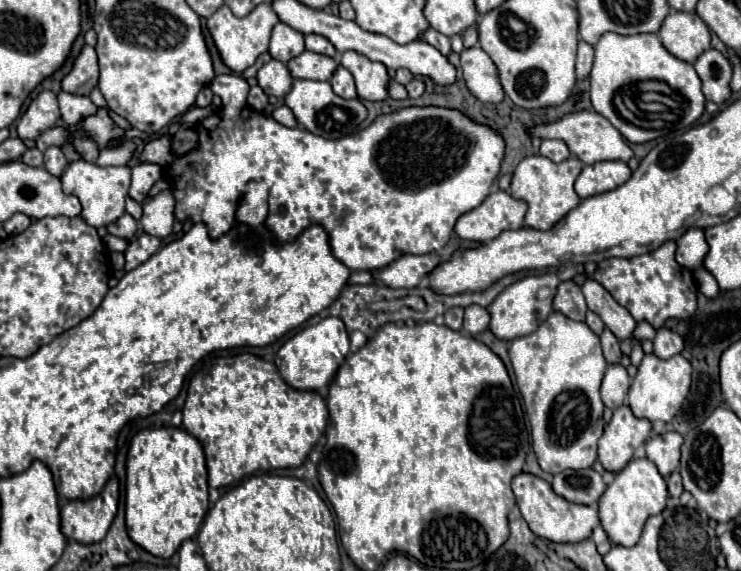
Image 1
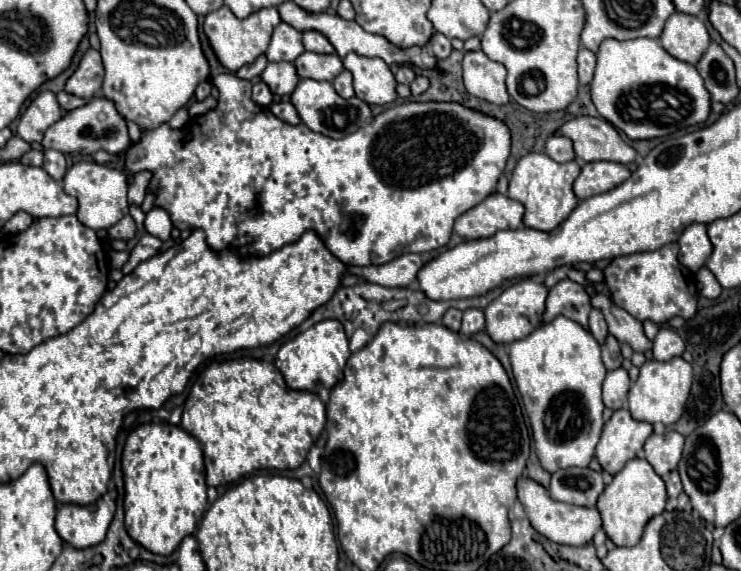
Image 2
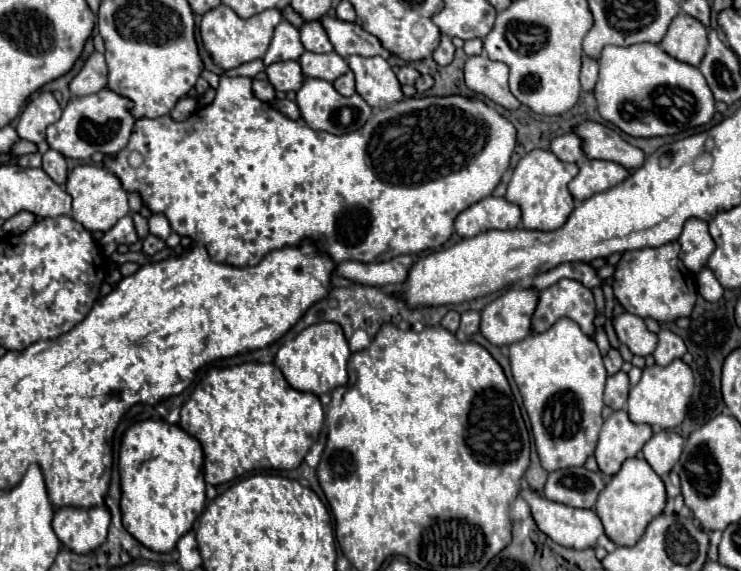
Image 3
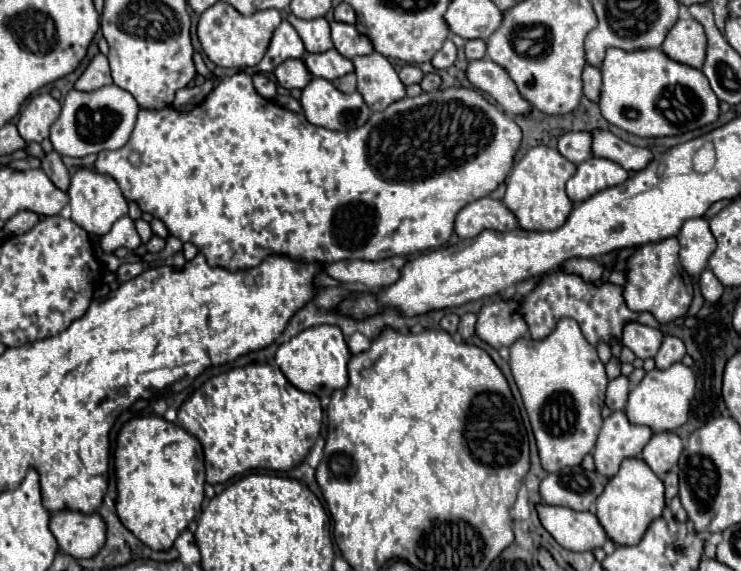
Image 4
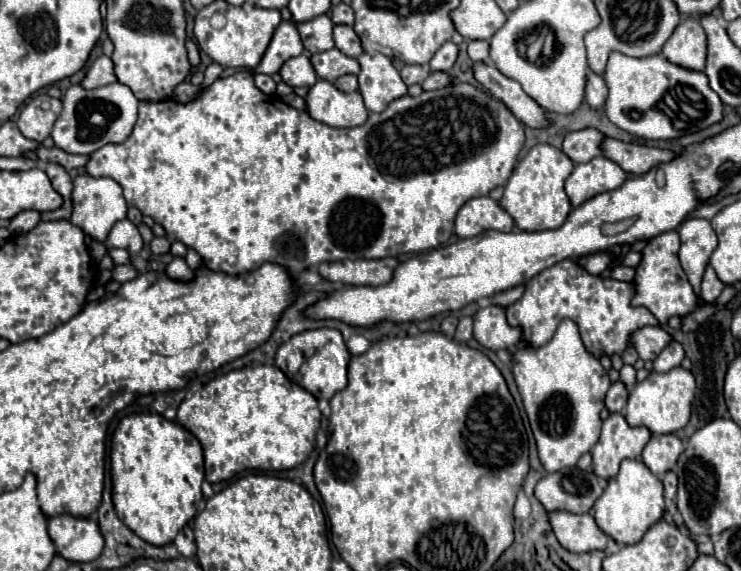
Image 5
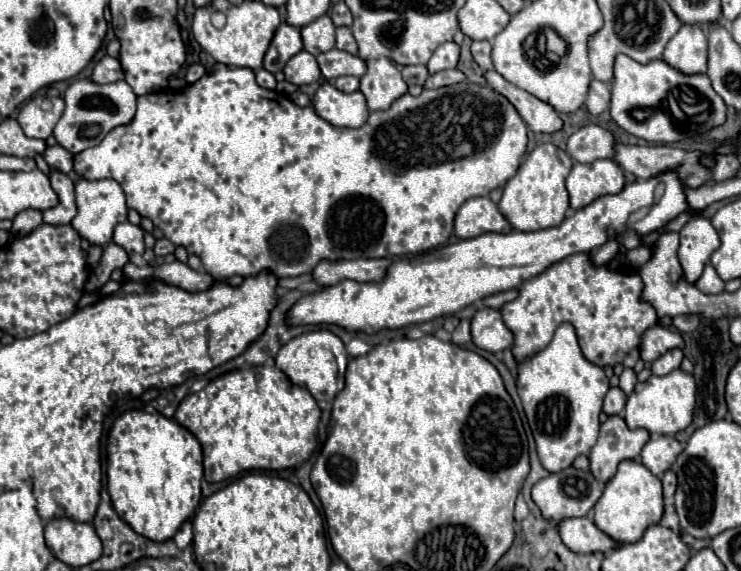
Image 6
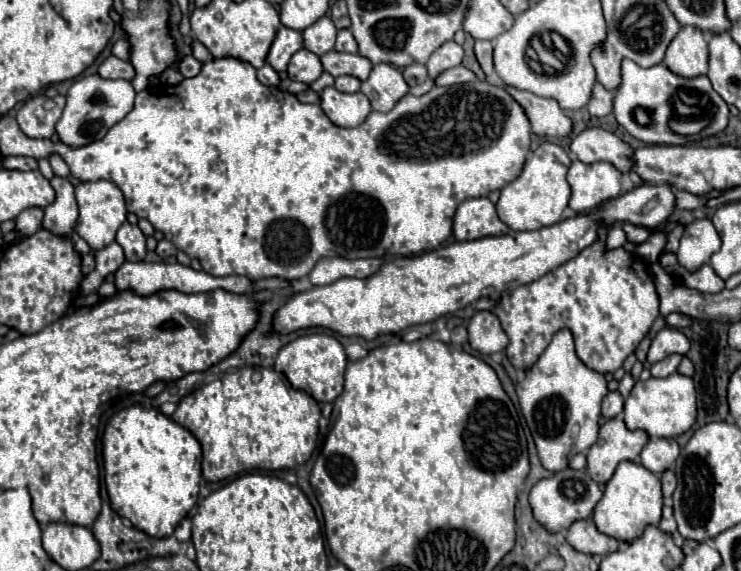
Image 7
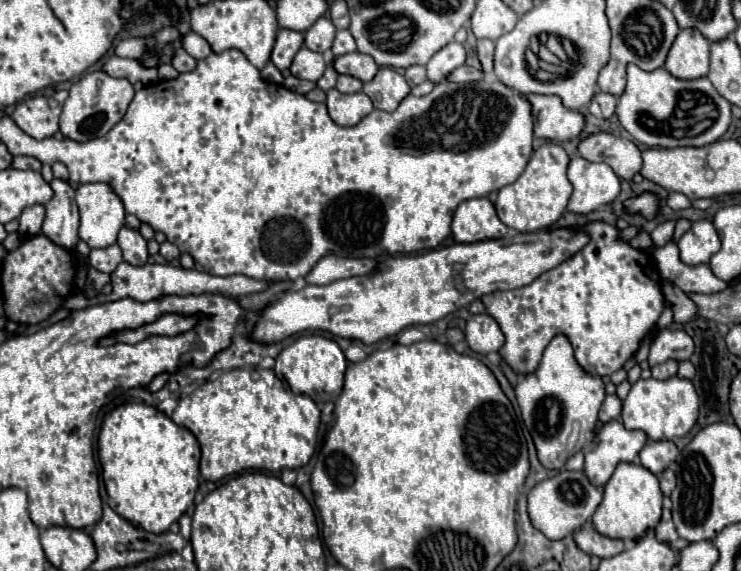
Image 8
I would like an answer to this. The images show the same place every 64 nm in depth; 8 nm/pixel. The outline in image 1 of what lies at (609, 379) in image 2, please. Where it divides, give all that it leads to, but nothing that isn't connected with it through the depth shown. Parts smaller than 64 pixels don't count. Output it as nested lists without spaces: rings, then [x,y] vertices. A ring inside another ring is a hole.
[[[610,364],[606,368],[606,374],[602,380],[602,390],[600,390],[604,406],[608,406],[612,410],[622,406],[626,400],[628,388],[630,388],[630,376],[628,376],[626,368],[622,364]]]

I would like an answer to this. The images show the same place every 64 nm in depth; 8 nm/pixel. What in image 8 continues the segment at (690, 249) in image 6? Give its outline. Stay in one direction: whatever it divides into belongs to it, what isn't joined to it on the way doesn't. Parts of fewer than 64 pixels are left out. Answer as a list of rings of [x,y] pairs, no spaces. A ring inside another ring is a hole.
[[[698,220],[692,228],[678,240],[680,260],[688,266],[708,264],[712,254],[720,250],[720,238],[710,220]]]

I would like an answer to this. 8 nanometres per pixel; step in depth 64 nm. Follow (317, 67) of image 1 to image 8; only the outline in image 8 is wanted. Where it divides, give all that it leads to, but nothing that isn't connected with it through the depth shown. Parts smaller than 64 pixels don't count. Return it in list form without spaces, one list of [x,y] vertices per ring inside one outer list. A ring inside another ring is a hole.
[[[360,52],[336,56],[336,58],[332,60],[332,66],[334,66],[334,70],[336,70],[338,74],[356,76],[356,78],[362,80],[362,82],[372,80],[372,76],[378,72],[376,62],[374,62],[370,56],[360,54]]]

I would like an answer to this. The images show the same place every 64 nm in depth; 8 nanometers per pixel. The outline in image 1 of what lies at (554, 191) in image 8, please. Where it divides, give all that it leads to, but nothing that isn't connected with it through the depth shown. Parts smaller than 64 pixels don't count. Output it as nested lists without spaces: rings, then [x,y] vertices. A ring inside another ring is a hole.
[[[528,156],[524,158],[512,176],[512,186],[510,186],[510,194],[514,198],[520,198],[528,204],[528,212],[526,212],[526,226],[530,228],[550,228],[552,224],[556,224],[556,220],[560,220],[560,216],[564,216],[564,212],[570,212],[572,208],[578,206],[580,198],[574,190],[574,182],[578,178],[578,174],[582,172],[582,162],[576,156],[570,156],[568,160],[556,164],[548,158],[542,156]]]

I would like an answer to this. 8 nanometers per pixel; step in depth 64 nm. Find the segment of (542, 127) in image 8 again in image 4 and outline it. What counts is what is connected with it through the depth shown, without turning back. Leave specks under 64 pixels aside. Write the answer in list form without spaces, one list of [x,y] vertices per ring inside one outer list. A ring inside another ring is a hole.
[[[490,58],[472,60],[468,64],[466,76],[474,88],[490,94],[504,108],[506,114],[516,116],[516,114],[524,114],[532,108],[526,100],[520,98],[508,72],[500,64],[492,62]]]

